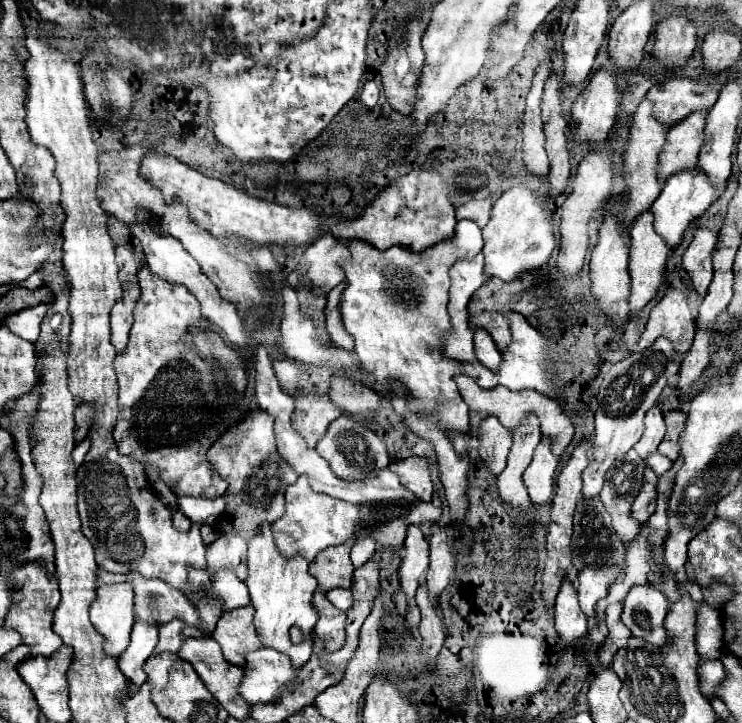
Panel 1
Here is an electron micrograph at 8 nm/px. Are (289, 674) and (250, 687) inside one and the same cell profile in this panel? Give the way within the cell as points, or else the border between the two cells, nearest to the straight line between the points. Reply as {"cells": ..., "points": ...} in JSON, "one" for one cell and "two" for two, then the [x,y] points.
{"cells":"one","points":[[260,676]]}

